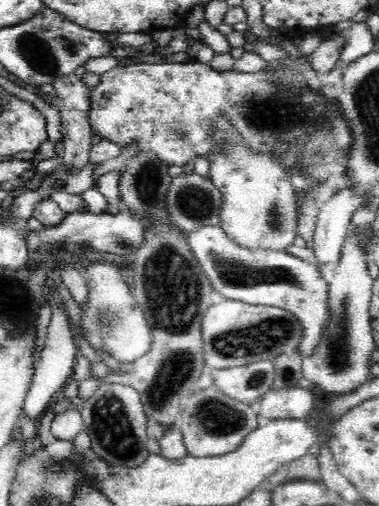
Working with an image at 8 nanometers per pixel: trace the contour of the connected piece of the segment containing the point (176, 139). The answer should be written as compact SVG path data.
M143 59L135 64L116 66L103 73L101 82L91 91L92 109L90 109L90 128L92 134L108 140L126 149L131 143L138 146L137 153L146 152L157 155L158 159L168 166L185 166L198 155L212 161L220 152L217 147L221 141L213 137L213 124L224 114L236 132L248 142L250 150L259 153L272 153L282 159L284 170L292 171L296 163L302 165L307 180L325 184L330 175L340 175L348 179L346 161L338 161L338 153L348 159L348 151L352 147L352 131L340 103L337 99L327 99L323 93L316 92L304 84L298 88L296 84L276 84L272 82L272 72L268 68L257 72L242 70L218 71L210 63L202 63L190 59L186 62L167 63L159 59Z

